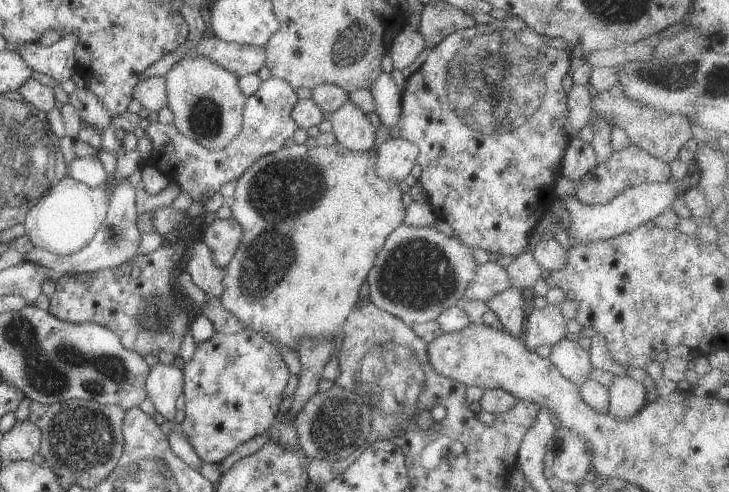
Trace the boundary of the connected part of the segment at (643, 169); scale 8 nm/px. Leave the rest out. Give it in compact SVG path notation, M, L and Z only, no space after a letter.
M631 143L630 146L623 150L612 152L612 156L608 160L598 161L592 172L584 174L584 177L577 182L575 196L581 204L604 205L611 202L617 195L628 190L628 188L644 182L666 182L671 178L669 163L654 158L646 150Z

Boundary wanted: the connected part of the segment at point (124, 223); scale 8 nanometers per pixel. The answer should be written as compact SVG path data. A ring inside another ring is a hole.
M129 176L114 186L110 195L107 216L96 232L96 236L88 246L72 255L56 255L42 248L35 247L30 252L24 253L24 261L43 264L52 270L64 273L90 273L106 268L117 268L137 254L140 246L140 230L137 226L138 212L136 211L136 190L129 181Z

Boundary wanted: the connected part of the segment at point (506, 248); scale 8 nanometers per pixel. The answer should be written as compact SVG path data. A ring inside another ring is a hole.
M507 15L501 20L494 20L488 24L476 24L471 28L454 32L432 49L424 65L406 79L401 95L400 120L397 125L400 130L400 138L418 146L419 154L416 162L422 167L419 182L429 197L428 203L431 205L437 221L448 223L454 235L463 244L468 247L481 248L489 254L521 255L529 245L529 238L538 224L546 214L553 210L556 201L554 184L570 140L570 137L567 137L562 130L562 126L568 118L567 94L562 87L562 80L566 74L572 72L577 61L577 54L574 51L550 48L550 44L546 44L546 35L539 35L538 32L527 27L520 16Z

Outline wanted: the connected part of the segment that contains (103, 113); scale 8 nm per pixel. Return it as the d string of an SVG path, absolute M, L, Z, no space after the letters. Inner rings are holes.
M88 88L77 89L69 95L69 104L78 110L83 125L92 126L101 131L111 125L111 116L104 104Z

